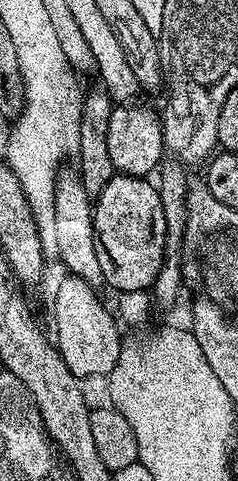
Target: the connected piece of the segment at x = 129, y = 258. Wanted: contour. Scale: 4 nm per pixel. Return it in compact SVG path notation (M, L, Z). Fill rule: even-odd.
M113 173L111 180L94 199L92 211L92 231L96 234L98 264L107 285L112 285L120 294L147 291L154 283L162 268L168 245L166 244L166 216L162 212L160 191L151 186L148 178L135 178L129 174Z

